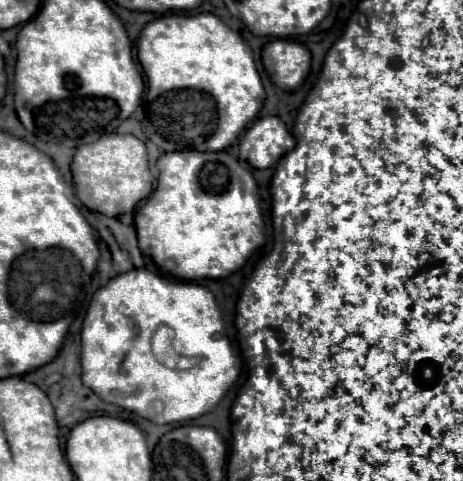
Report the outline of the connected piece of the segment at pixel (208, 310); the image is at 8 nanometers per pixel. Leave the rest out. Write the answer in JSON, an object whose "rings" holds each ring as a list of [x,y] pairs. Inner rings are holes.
{"rings":[[[145,268],[123,272],[93,294],[81,326],[81,370],[83,384],[99,398],[155,424],[193,420],[209,412],[239,376],[215,296],[201,284],[159,276]]]}

